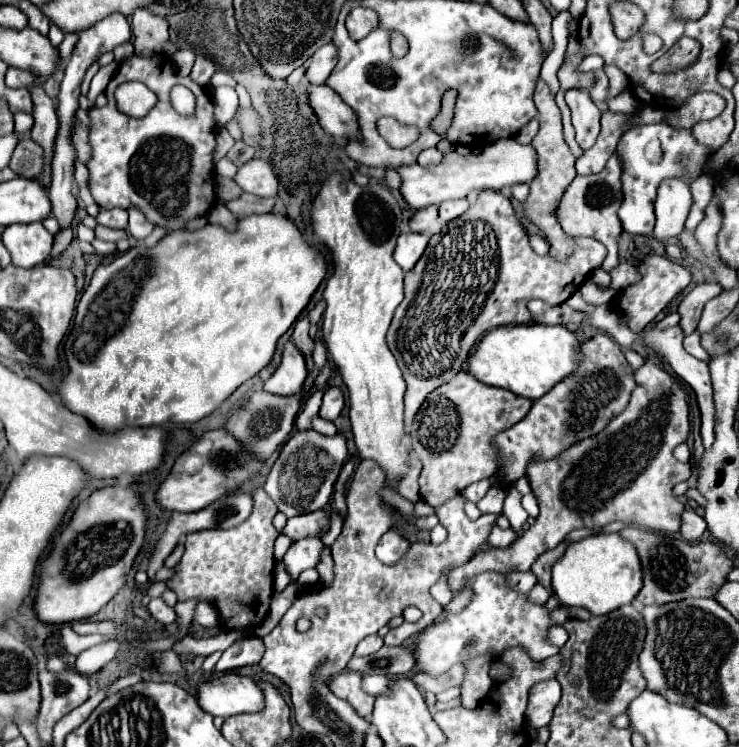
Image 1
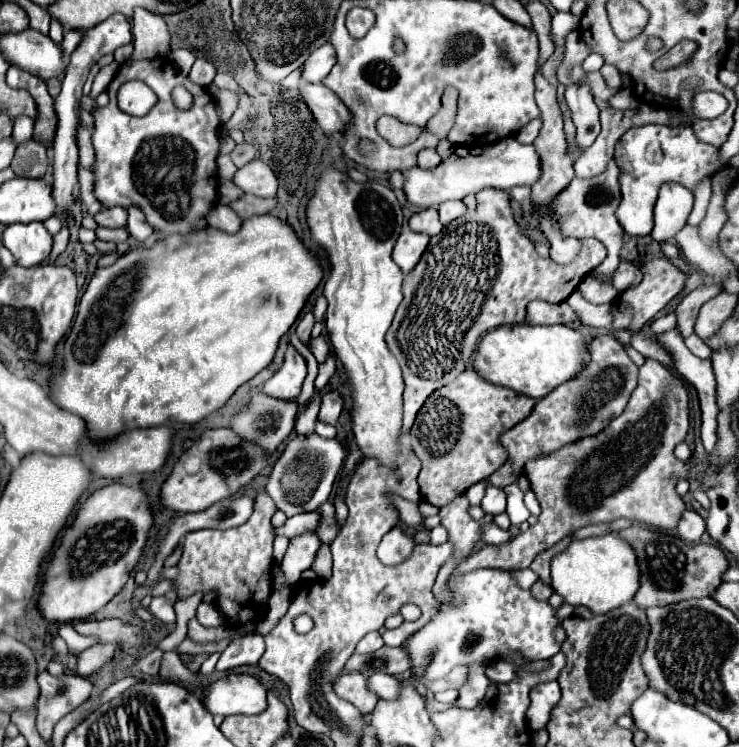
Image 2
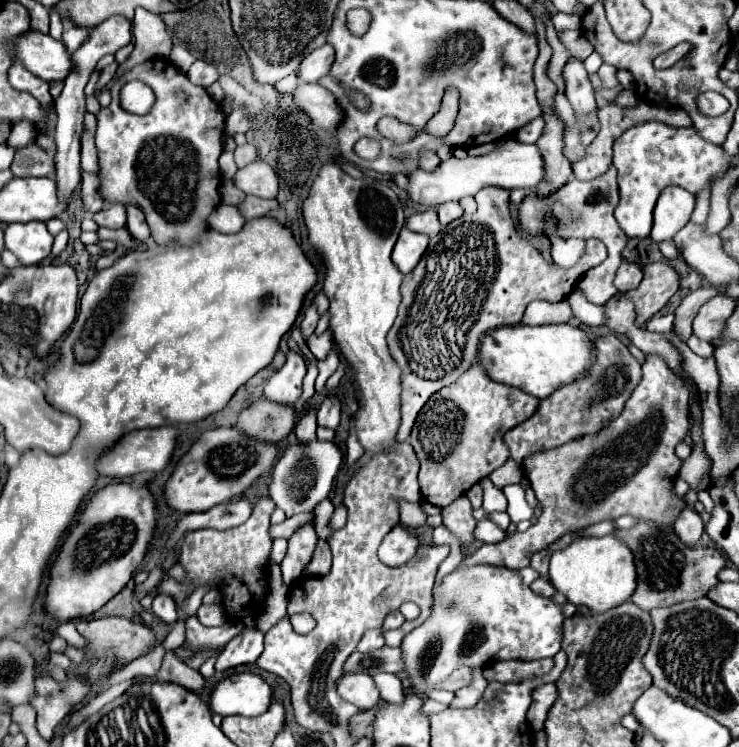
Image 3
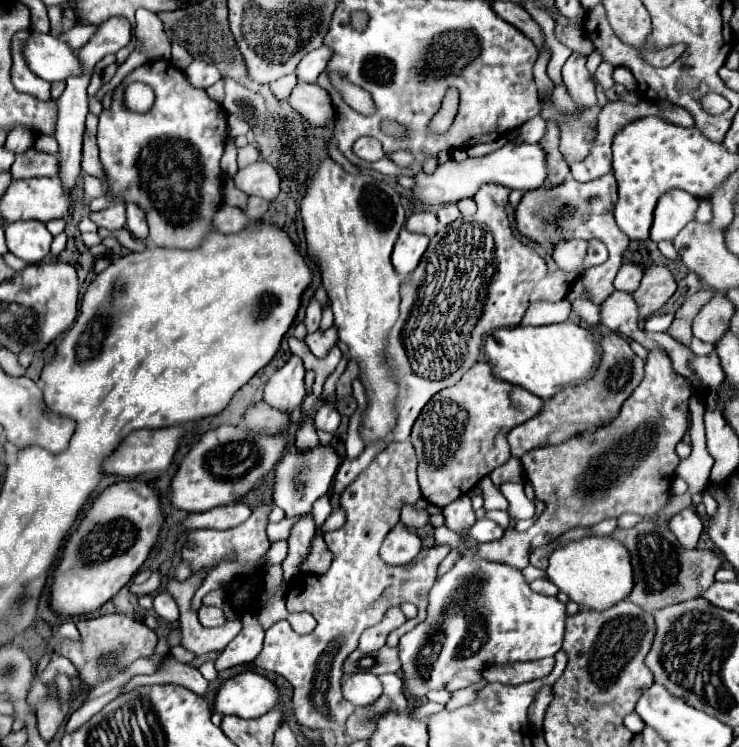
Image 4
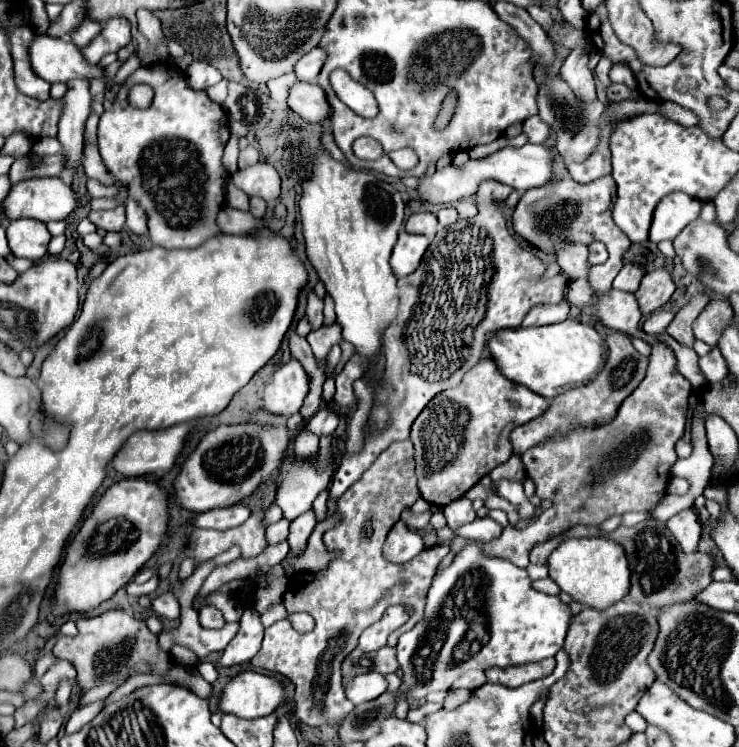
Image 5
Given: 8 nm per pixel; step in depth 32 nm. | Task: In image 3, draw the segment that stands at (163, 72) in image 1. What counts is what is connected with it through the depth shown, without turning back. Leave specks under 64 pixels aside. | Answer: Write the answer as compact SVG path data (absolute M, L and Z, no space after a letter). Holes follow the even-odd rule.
M152 58L142 64L136 64L132 70L124 72L114 86L110 88L112 102L108 108L100 108L96 114L98 128L96 128L96 150L98 150L98 180L100 188L98 194L108 204L136 204L144 214L146 222L152 230L152 238L156 244L168 244L176 240L180 244L192 244L196 236L208 230L208 216L220 204L220 170L218 170L218 156L222 154L222 140L224 140L224 114L210 94L192 84L180 68L168 58ZM130 80L142 80L148 84L156 94L156 104L146 116L134 116L120 108L118 92ZM182 88L188 94L188 102L180 104L176 98L176 90Z

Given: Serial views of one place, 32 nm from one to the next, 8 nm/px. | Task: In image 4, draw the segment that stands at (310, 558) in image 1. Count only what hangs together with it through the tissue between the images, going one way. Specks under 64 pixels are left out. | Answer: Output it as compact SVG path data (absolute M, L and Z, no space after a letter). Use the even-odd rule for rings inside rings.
M312 514L304 516L294 528L292 534L288 538L288 556L282 562L282 570L284 570L284 582L288 584L292 578L296 578L300 574L300 564L308 558L310 548L312 548L312 540L316 534L316 526L312 520Z

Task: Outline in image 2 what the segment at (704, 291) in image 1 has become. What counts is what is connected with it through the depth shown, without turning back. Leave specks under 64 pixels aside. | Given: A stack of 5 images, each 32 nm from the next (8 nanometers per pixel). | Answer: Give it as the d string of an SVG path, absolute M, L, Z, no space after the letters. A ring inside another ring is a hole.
M702 284L696 290L692 290L688 296L684 296L684 300L678 304L676 308L676 316L678 316L678 330L682 336L690 336L694 332L694 324L696 324L696 316L702 308L704 302L708 302L710 298L718 296L722 292L722 288L718 284Z

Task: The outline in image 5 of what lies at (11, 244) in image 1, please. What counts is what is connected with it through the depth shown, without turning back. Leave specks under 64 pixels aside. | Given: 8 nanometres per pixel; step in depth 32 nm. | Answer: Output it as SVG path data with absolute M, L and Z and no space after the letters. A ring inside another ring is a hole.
M24 218L10 222L10 226L6 228L6 236L12 254L30 262L38 262L48 254L48 244L52 238L44 222Z

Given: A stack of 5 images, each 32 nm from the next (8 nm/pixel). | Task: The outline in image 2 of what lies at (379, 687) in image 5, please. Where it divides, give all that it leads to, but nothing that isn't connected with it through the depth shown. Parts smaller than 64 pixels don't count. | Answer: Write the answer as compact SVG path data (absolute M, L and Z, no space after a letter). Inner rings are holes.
M360 672L340 674L334 680L334 692L354 704L362 716L370 714L378 702L378 696L366 688L366 676Z

